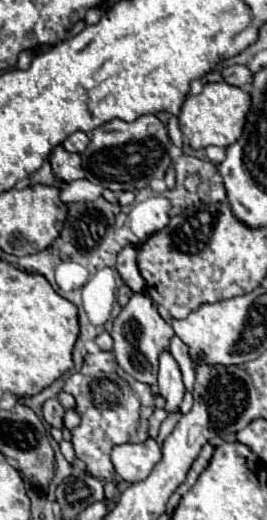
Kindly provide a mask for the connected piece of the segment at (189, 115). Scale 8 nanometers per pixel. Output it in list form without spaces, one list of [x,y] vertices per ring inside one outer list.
[[[207,83],[199,95],[185,99],[179,115],[179,129],[193,149],[203,149],[209,145],[229,147],[241,137],[249,103],[249,93],[239,87],[227,83]]]

